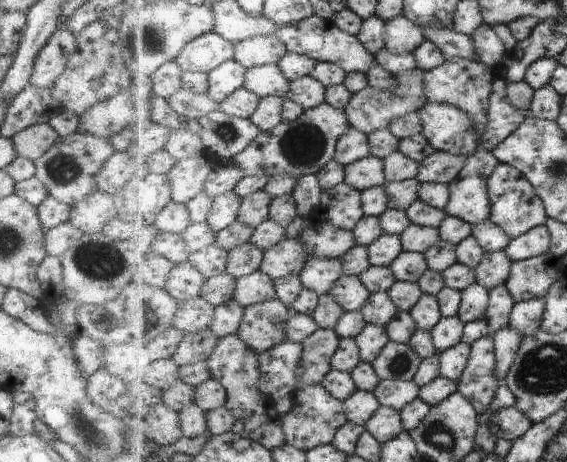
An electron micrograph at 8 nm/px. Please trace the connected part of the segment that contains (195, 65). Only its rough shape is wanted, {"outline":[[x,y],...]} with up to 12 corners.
{"outline":[[214,30],[188,43],[184,71],[211,73],[236,47]]}

